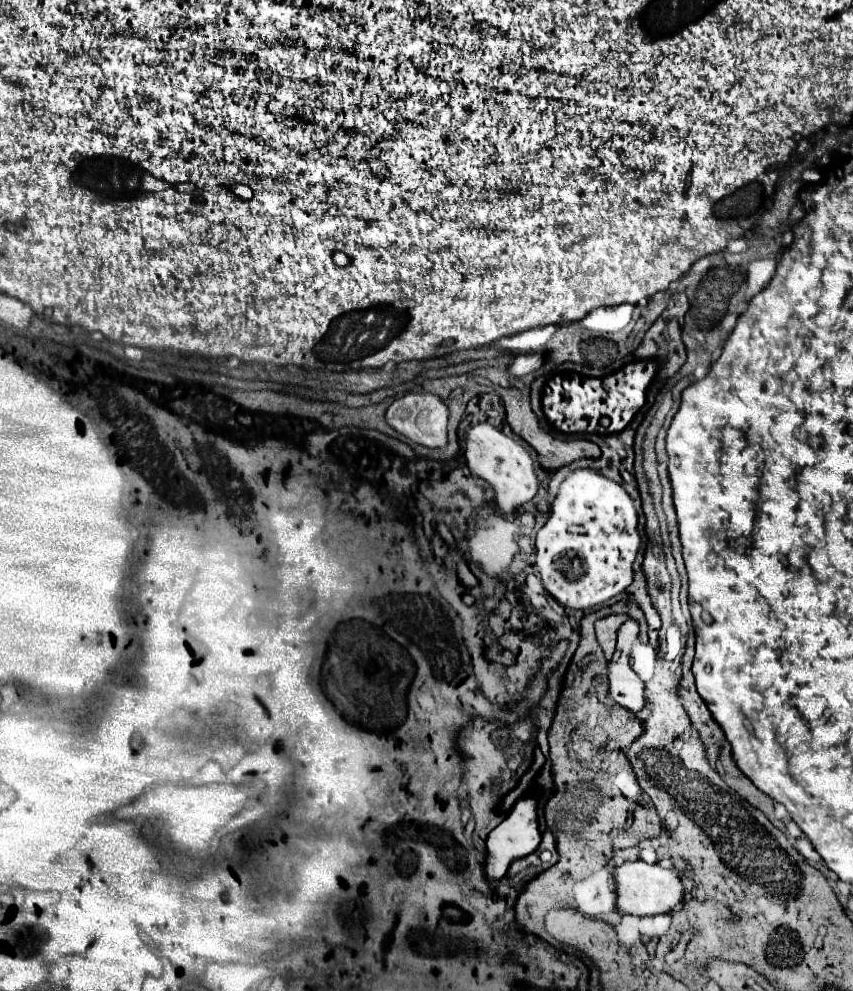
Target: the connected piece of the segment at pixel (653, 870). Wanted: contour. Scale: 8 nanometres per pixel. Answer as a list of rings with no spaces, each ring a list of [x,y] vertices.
[[[643,860],[625,862],[615,868],[615,882],[617,882],[617,904],[619,910],[625,914],[635,916],[655,916],[671,912],[685,896],[685,886],[681,882],[681,874],[677,870],[661,868],[659,864],[647,864]]]

